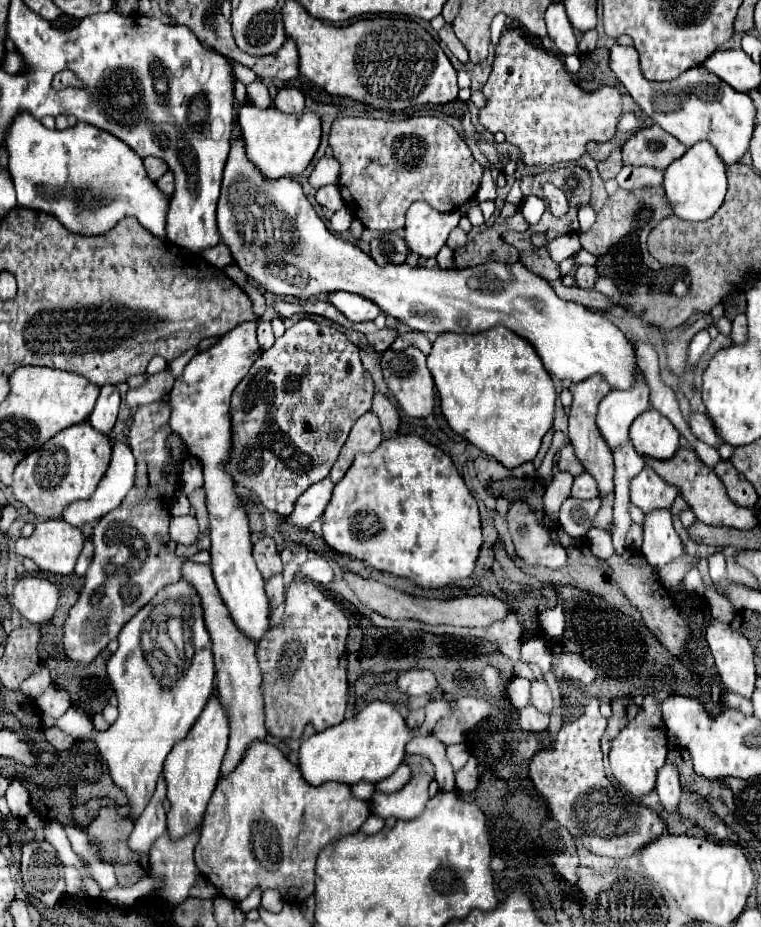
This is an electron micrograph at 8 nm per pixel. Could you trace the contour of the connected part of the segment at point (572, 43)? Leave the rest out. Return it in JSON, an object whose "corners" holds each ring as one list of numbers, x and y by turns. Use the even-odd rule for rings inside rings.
{"corners":[[561,2,551,4,545,12,545,24,547,24,547,32,549,38,555,42,555,46,563,52,577,52,577,38,573,32,573,26,565,14,565,6]]}

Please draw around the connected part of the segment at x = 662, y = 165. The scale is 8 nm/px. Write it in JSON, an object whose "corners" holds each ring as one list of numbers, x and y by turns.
{"corners":[[659,124,641,128,635,132,621,148,623,164,631,166,651,166,665,170,673,160,683,156,687,148,671,134,667,134]]}

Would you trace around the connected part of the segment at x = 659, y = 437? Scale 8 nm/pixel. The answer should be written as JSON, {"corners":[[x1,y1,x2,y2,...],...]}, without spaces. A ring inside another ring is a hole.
{"corners":[[649,408,635,418,629,430,635,450,647,458,667,460,679,448,679,432,659,410]]}

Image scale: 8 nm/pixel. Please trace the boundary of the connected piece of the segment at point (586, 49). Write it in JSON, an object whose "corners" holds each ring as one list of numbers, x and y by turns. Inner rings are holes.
{"corners":[[596,29,585,32,579,42,579,51,582,54,588,54,596,49,598,33]]}

